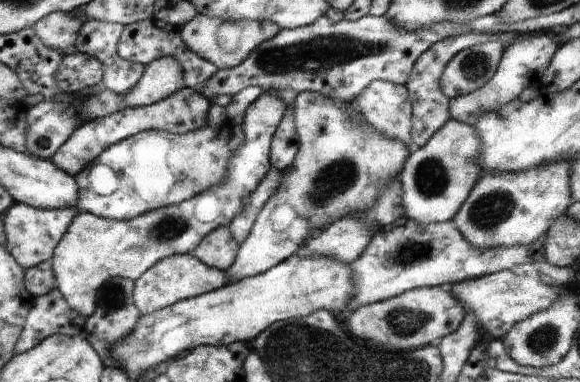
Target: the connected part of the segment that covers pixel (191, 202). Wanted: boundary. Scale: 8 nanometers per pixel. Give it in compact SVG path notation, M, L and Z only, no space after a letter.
M264 91L246 109L242 119L244 145L232 151L226 181L220 185L214 185L173 207L148 211L130 220L110 220L79 211L74 218L74 227L70 227L70 235L58 243L58 255L50 261L56 289L65 297L69 307L84 318L90 317L96 310L100 287L111 278L139 279L154 263L172 255L191 254L206 235L220 227L227 227L242 210L246 198L273 170L269 159L273 136L285 118L286 109L278 93L270 91Z

